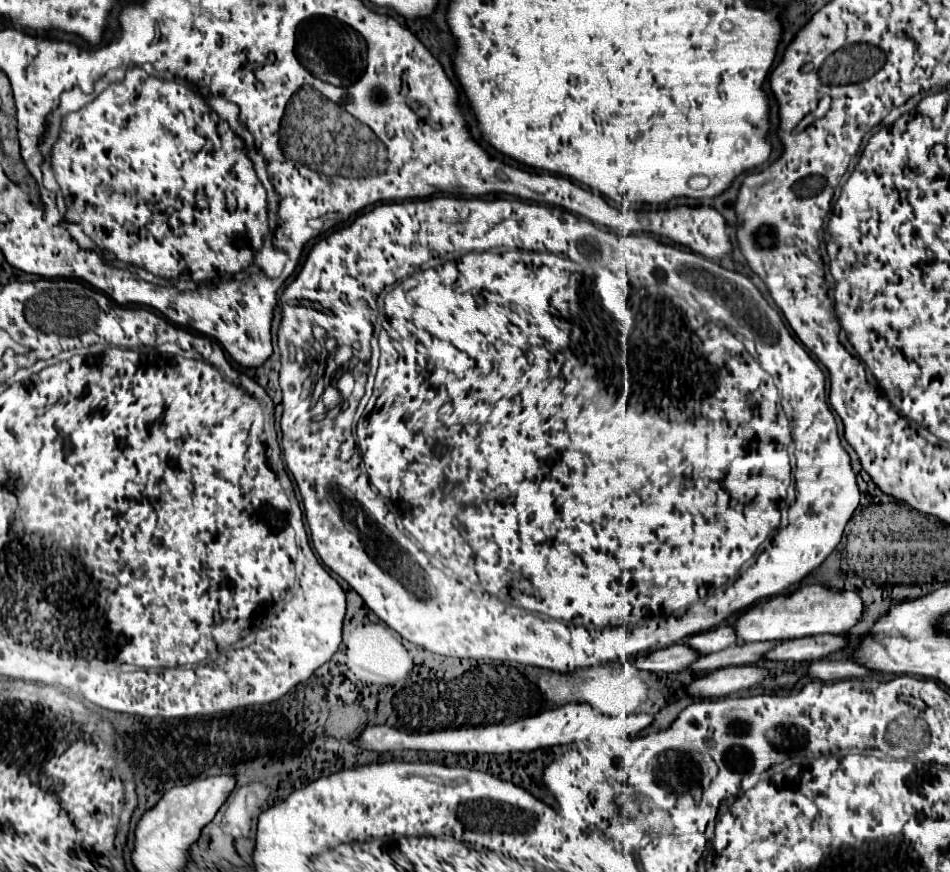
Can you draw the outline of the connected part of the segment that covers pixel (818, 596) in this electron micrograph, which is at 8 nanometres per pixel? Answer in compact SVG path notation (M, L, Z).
M801 586L795 592L769 598L749 606L733 624L737 638L751 642L779 642L789 638L805 638L817 634L841 634L855 626L863 614L863 600L849 590L833 590L825 586Z

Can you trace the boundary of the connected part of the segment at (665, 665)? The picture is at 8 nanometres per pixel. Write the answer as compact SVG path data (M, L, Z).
M673 644L661 650L655 650L651 654L641 654L633 660L633 666L637 670L647 670L647 672L681 672L685 670L697 656L691 648L685 644Z

